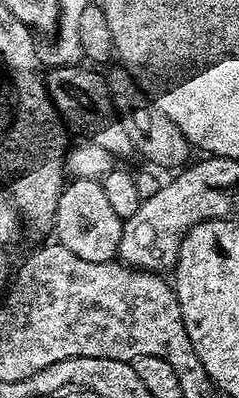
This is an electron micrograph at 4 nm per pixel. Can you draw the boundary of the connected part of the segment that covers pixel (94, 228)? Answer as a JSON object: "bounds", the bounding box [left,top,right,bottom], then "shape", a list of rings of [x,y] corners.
{"bounds":[55,177,123,263],"shape":[[[79,177],[70,180],[61,192],[59,207],[55,218],[56,240],[68,251],[73,251],[81,259],[92,263],[112,261],[118,256],[117,248],[121,242],[123,218],[115,215],[111,202],[103,192],[100,180],[92,177]]]}

